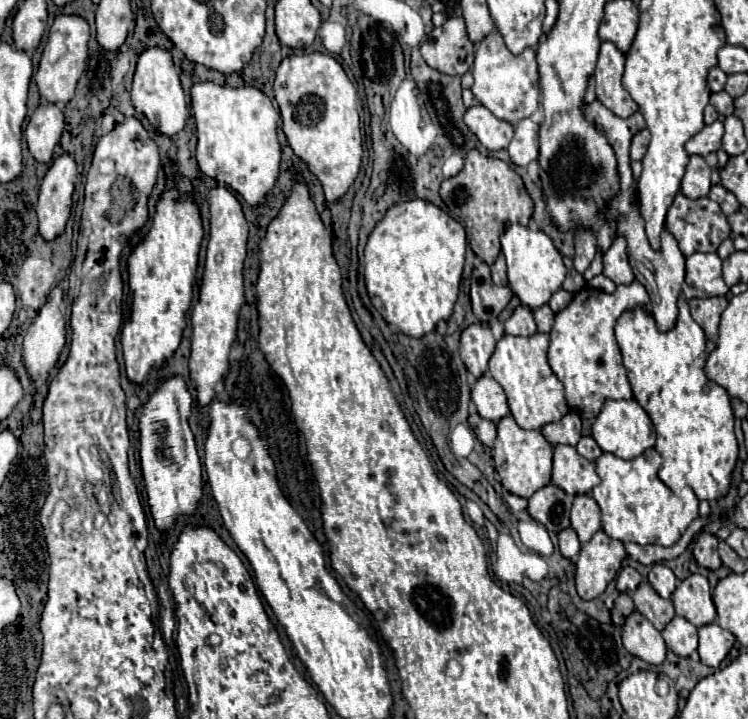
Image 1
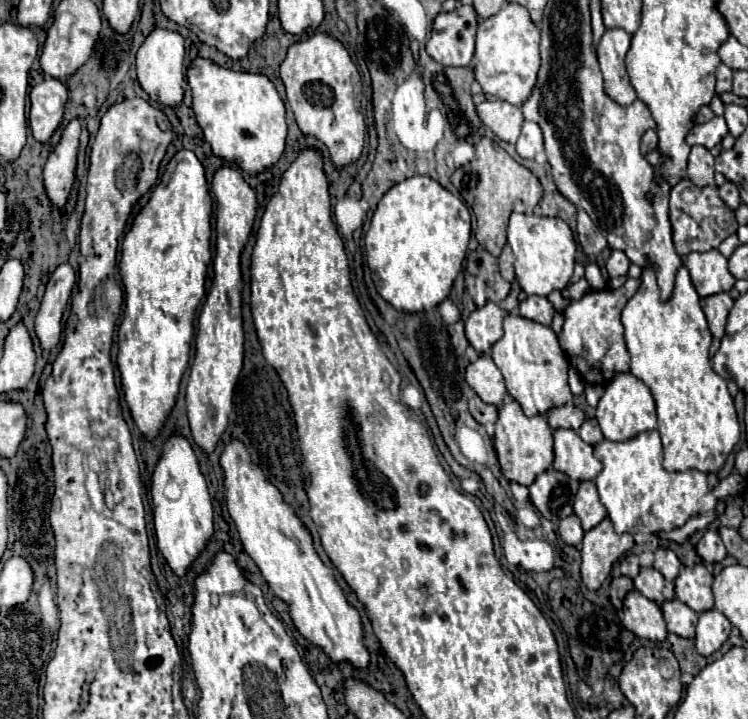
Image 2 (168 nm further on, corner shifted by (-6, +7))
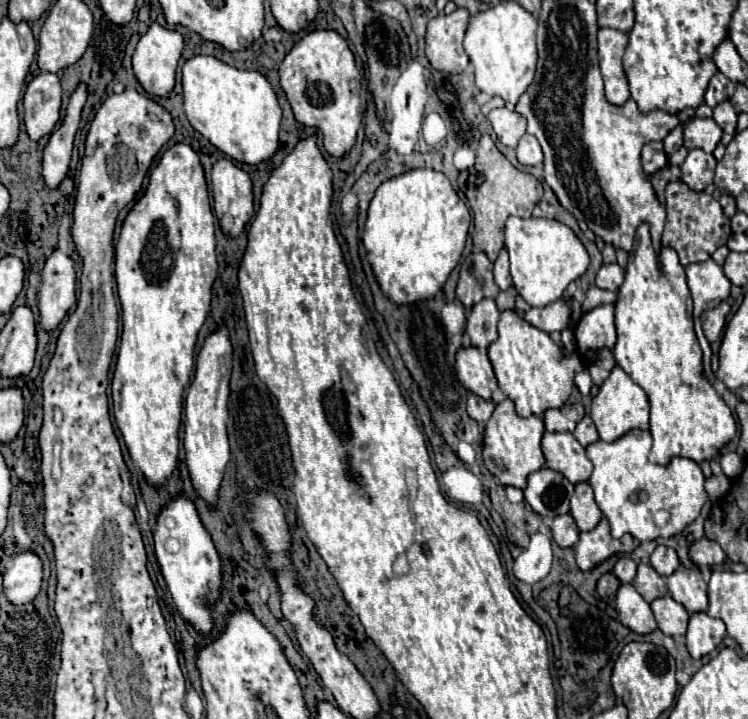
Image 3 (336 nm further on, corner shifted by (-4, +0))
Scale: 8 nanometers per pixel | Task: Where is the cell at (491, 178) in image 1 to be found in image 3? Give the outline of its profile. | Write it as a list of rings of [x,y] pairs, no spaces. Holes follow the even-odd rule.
[[[482,135],[480,147],[476,153],[476,173],[480,175],[482,183],[476,187],[476,203],[472,205],[474,211],[474,233],[476,233],[476,247],[482,249],[490,261],[496,261],[498,251],[504,247],[504,221],[510,215],[530,217],[532,209],[542,197],[540,181],[524,171],[518,171],[494,145],[490,135]]]

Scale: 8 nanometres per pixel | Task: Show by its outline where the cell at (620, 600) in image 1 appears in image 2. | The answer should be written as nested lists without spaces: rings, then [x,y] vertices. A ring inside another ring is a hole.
[[[620,576],[620,578],[612,578],[612,586],[610,586],[610,602],[614,604],[614,608],[622,608],[622,604],[624,604],[624,596],[628,594],[628,592],[632,592],[634,590],[634,584],[632,584],[632,580],[630,578],[626,578],[626,576]]]

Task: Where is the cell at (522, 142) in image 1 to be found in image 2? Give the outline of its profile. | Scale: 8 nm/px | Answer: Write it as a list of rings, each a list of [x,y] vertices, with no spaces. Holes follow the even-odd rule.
[[[524,120],[522,134],[516,142],[516,150],[522,158],[534,158],[538,152],[544,150],[544,140],[538,124],[532,124],[530,120]]]

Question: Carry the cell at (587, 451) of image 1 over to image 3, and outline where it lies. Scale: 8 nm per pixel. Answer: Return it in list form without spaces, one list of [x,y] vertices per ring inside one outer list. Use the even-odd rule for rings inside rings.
[[[584,415],[582,421],[578,421],[578,427],[574,429],[574,437],[580,441],[582,447],[598,441],[598,431],[596,431],[596,427],[588,415]]]

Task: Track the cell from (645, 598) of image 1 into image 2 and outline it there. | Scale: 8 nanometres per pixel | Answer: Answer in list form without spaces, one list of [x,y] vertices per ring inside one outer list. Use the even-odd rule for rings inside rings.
[[[642,568],[634,578],[634,588],[644,594],[648,600],[662,606],[668,600],[674,600],[674,584],[664,580],[664,576],[654,568]]]

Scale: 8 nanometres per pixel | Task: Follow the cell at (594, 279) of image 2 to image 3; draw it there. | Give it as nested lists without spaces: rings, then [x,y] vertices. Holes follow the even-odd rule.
[[[572,283],[558,301],[546,305],[544,309],[530,309],[530,311],[524,315],[524,319],[526,319],[530,325],[534,325],[534,327],[538,327],[538,329],[542,329],[542,331],[546,331],[546,333],[564,331],[564,329],[570,325],[572,293],[574,293],[574,291],[576,291],[576,285]]]

